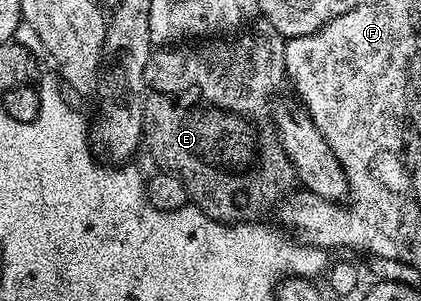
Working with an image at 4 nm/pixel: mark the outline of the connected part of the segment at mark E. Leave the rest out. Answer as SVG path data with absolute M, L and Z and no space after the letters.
M262 16L248 21L238 32L230 36L215 36L210 40L200 41L198 44L172 44L166 48L152 49L149 56L149 64L145 64L145 76L143 77L143 141L145 150L148 150L162 169L168 174L176 174L185 184L188 199L205 216L224 224L234 224L236 222L254 222L262 219L262 214L272 213L273 208L292 193L297 179L293 164L289 164L289 156L279 143L279 134L275 130L275 122L271 119L273 109L273 99L275 93L282 88L283 82L288 81L287 69L285 68L285 39L269 20Z

